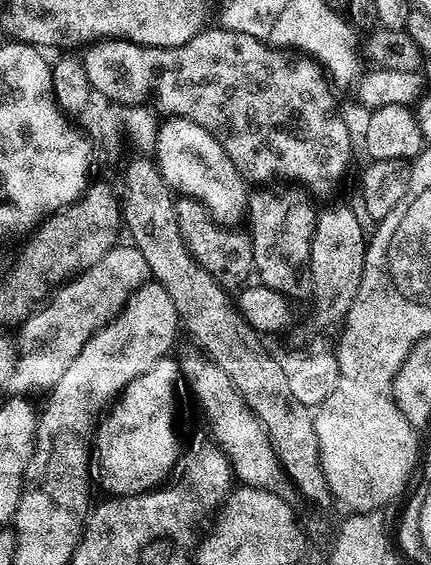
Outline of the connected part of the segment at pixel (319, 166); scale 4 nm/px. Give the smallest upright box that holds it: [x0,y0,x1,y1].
[80,26,355,196]

